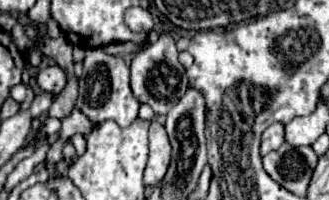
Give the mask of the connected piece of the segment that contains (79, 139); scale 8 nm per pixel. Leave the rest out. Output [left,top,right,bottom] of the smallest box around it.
[66,134,86,166]

